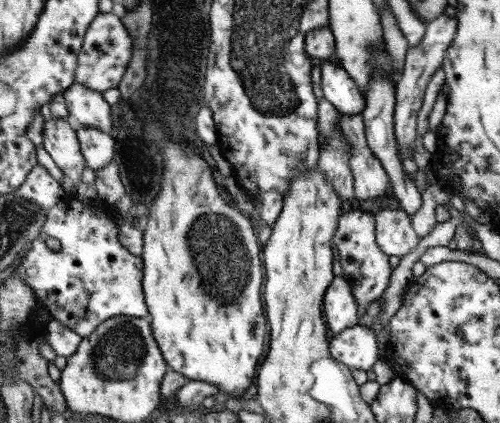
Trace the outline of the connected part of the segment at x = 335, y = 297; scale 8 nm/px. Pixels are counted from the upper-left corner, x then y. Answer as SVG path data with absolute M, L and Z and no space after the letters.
M337 276L328 288L324 301L324 314L334 334L359 324L359 307L352 285L344 276Z

